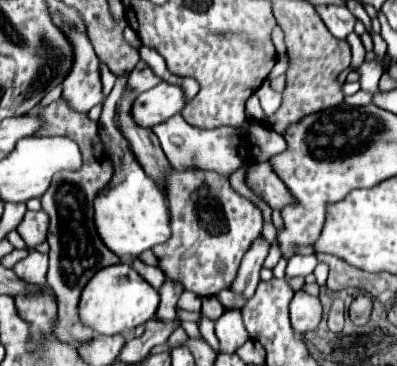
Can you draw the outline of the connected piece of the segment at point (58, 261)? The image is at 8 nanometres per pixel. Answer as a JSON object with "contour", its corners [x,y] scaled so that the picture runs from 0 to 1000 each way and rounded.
{"contour":[[[159,262],[118,290],[98,290],[93,317],[103,322],[108,344],[83,372],[169,372],[199,393],[209,421],[209,454],[199,464],[159,464],[134,481],[134,497],[108,530],[103,557],[128,596],[118,639],[118,661],[128,672],[118,776],[144,809],[144,874],[134,891],[134,913],[149,934],[214,940],[229,934],[239,913],[229,902],[214,902],[194,869],[199,803],[214,770],[224,770],[224,760],[234,760],[234,749],[254,738],[254,727],[300,716],[300,705],[254,661],[234,612],[234,546],[244,525],[275,503],[285,481],[285,443],[254,388],[247,333],[229,328],[209,306],[184,301]]]}

